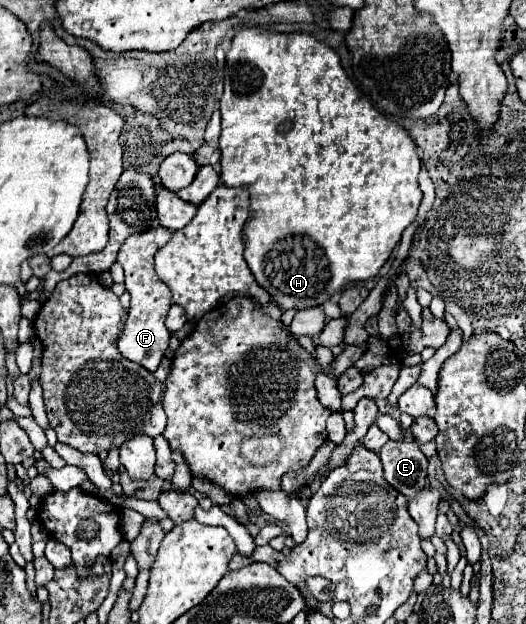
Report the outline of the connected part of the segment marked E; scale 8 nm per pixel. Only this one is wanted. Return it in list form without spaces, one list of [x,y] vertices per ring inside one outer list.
[[[387,441],[381,447],[385,479],[391,487],[413,499],[427,485],[427,457],[415,441]]]

